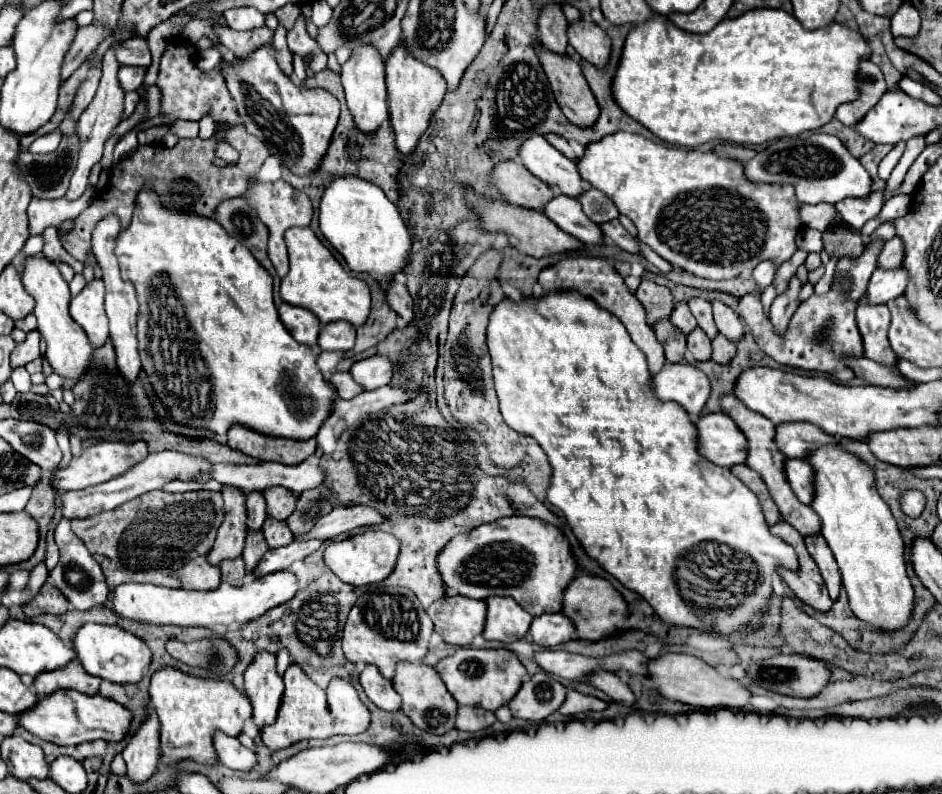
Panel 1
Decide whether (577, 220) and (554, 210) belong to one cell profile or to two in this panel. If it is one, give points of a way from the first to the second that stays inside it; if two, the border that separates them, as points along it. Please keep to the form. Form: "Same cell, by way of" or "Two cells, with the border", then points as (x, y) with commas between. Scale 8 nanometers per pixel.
Same cell, by way of (557, 209)

